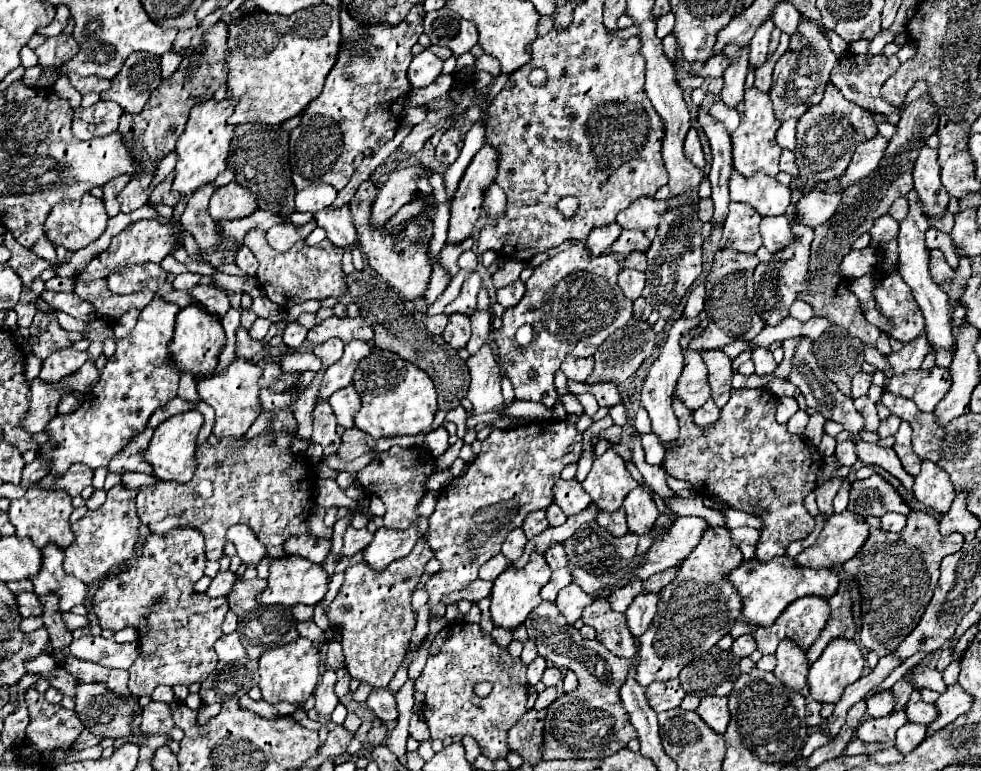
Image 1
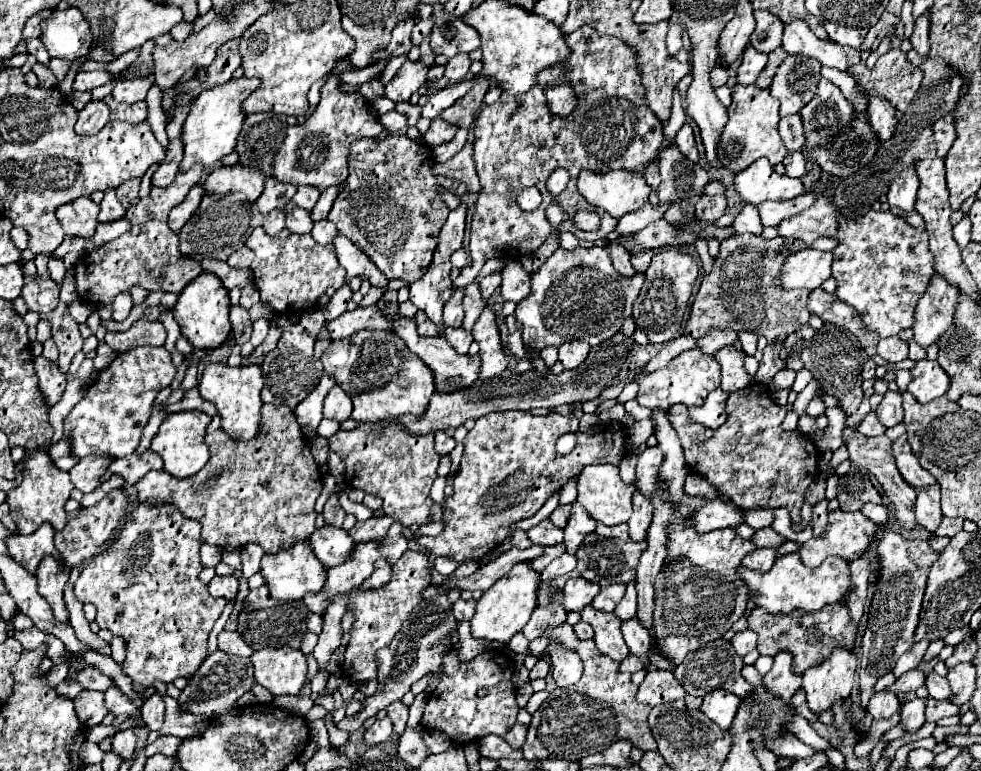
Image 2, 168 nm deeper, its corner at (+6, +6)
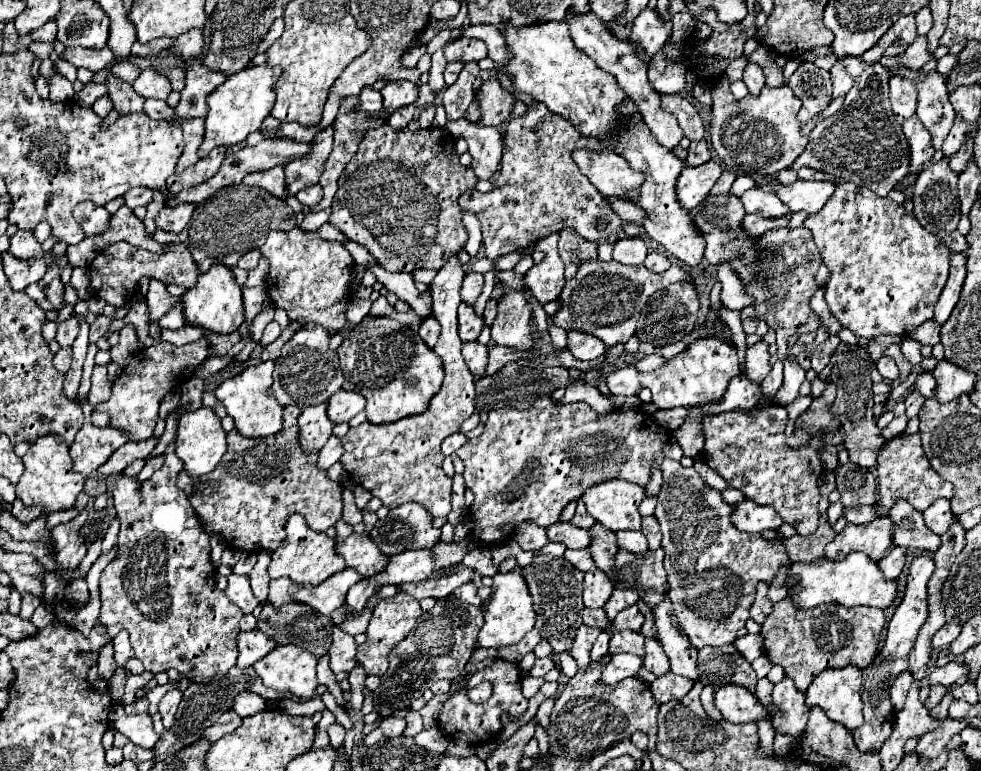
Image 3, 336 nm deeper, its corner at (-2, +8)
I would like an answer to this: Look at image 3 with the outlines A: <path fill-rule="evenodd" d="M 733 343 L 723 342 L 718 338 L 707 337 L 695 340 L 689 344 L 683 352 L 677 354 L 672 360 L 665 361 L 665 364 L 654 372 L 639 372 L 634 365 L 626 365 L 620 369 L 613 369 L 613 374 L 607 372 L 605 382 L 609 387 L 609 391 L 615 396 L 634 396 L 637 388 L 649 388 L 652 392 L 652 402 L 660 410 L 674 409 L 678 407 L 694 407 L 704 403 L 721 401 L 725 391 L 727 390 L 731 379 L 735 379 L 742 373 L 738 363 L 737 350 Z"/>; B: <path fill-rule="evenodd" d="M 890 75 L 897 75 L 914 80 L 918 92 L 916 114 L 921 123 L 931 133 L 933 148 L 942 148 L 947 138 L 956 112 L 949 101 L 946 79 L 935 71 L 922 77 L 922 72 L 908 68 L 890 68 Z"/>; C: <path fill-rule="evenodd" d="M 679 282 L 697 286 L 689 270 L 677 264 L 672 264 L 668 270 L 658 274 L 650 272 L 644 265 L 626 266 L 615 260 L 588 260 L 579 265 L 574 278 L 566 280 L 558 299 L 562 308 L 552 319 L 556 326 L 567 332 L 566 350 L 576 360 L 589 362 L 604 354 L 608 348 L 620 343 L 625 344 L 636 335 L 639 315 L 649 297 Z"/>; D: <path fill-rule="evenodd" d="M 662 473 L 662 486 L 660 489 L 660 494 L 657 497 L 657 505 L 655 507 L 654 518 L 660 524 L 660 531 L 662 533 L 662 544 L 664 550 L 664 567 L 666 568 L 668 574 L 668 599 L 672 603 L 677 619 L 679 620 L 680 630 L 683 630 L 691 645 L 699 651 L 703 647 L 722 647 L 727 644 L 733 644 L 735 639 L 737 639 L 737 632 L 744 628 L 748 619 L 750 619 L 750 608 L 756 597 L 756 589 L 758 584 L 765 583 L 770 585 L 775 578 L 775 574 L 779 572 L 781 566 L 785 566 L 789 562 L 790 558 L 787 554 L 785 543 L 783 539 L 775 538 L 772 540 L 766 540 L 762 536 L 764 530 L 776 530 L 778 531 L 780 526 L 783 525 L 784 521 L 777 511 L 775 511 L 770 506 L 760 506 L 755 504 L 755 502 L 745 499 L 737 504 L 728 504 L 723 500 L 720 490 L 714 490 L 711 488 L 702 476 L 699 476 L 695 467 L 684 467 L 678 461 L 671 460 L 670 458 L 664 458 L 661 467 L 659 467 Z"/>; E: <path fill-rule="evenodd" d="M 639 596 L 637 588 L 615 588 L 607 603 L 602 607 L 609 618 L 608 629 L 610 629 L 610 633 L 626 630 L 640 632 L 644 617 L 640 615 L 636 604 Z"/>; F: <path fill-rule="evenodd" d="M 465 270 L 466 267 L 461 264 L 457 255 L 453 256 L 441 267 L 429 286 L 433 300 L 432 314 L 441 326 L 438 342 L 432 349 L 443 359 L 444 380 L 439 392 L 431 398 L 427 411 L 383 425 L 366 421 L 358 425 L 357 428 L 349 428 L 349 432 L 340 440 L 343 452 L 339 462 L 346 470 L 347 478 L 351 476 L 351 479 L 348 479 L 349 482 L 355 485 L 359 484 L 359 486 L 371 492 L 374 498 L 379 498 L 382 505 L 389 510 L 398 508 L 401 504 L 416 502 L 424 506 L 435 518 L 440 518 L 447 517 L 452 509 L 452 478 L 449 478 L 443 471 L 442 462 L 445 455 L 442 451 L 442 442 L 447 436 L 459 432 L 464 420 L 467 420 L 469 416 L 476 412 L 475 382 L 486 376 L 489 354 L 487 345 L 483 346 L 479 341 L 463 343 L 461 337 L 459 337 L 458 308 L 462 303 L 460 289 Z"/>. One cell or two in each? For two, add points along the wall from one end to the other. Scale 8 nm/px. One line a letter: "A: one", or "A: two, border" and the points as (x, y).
A: one
B: one
C: two, border (566, 331), (569, 328), (573, 328), (589, 332), (598, 337), (608, 347)
D: two, border (734, 505), (731, 515), (731, 520), (734, 524), (743, 531), (761, 533)
E: two, border (635, 604), (633, 603), (623, 609), (609, 623)
F: two, border (463, 343), (461, 355), (466, 368), (475, 381)

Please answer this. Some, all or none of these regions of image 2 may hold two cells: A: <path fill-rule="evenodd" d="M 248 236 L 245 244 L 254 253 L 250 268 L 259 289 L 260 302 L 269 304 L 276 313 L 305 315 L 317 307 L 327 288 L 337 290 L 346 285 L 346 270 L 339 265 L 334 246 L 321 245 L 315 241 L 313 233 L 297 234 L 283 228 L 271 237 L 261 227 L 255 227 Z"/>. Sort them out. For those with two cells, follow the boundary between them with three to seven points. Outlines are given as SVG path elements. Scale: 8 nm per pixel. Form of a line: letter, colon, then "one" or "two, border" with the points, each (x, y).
A: one

